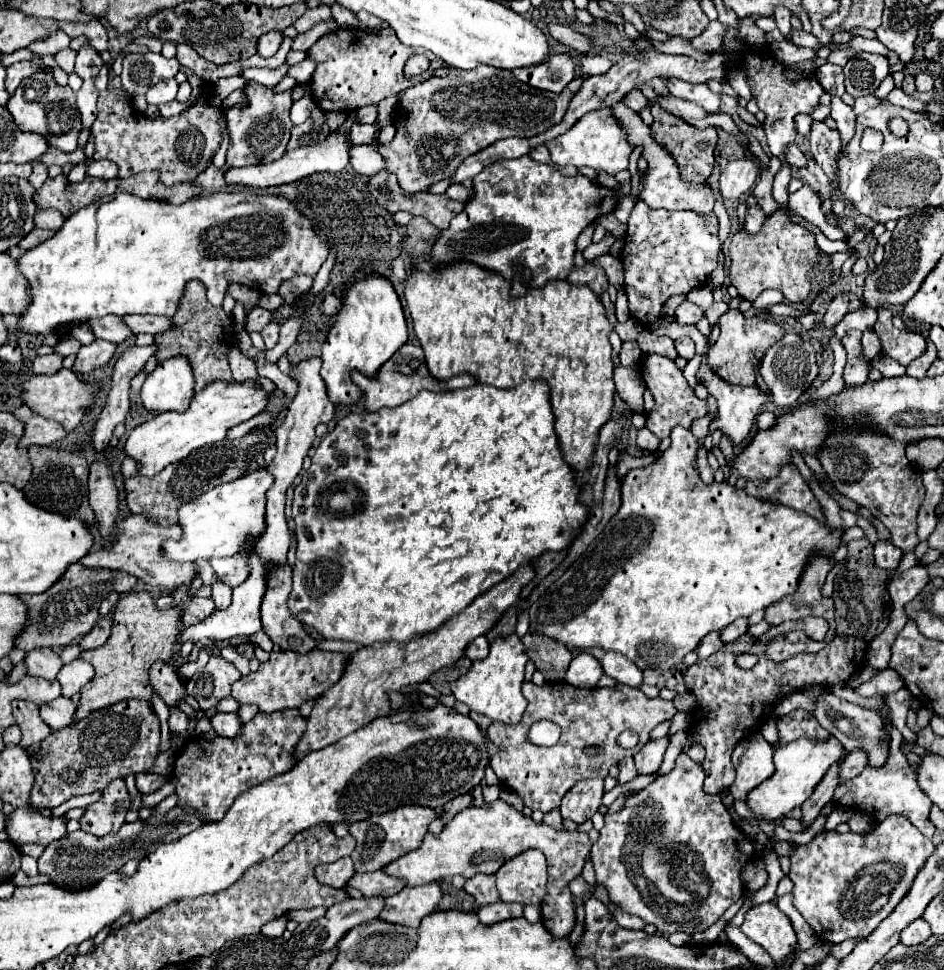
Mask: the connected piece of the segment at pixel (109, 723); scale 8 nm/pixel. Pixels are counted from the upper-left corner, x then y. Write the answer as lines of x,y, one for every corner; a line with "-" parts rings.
131,699
93,711
81,721
73,721
61,731
53,731
41,749
31,757
35,785
31,805
37,809
57,807
71,797
105,789
113,779
149,771
159,753
159,719
147,701

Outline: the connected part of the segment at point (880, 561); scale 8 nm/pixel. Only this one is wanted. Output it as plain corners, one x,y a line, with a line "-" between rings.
875,543
875,565
885,571
895,571
899,567
899,561
903,557
903,551
897,549
893,543

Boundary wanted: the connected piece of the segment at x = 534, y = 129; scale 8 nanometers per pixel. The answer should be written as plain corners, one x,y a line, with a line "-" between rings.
479,65
473,71
463,69
447,69
445,77
431,77
425,83
419,83
407,91
401,93
401,105
399,105
399,125
395,139
387,145
381,145
379,141
379,127
377,125
359,125
355,123
351,127
351,143
353,145
377,145
377,151
385,159
387,171
395,173
399,179
401,189
407,193
421,193
429,191
431,185
437,181
443,181
451,177
457,171
457,165
461,165
467,157
479,153
481,149
489,147
491,143
507,137
533,137
549,127
561,123
569,101
581,87
583,79
573,79
561,93
551,91
539,91
533,89
513,77
507,69
489,69
489,65

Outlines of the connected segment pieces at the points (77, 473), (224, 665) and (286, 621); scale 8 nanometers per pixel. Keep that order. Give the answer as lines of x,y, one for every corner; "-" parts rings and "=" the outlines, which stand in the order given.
29,447
29,457
33,463
33,475
27,487
23,489
25,497
41,509
59,513
63,517
77,517
93,527
95,515
91,513
87,501
87,477
89,477
87,459
79,453
51,447
=
209,657
209,663
203,667
201,673
193,675
185,687
187,693
197,699
199,707
203,711
217,705
221,699
231,695
231,685
241,679
241,673
235,669
233,663
225,661
223,657
=
275,567
269,575
267,591
261,605
263,631
283,651
297,651
301,655
317,647
315,639
307,635
303,625
289,613
287,599
291,593
291,567

